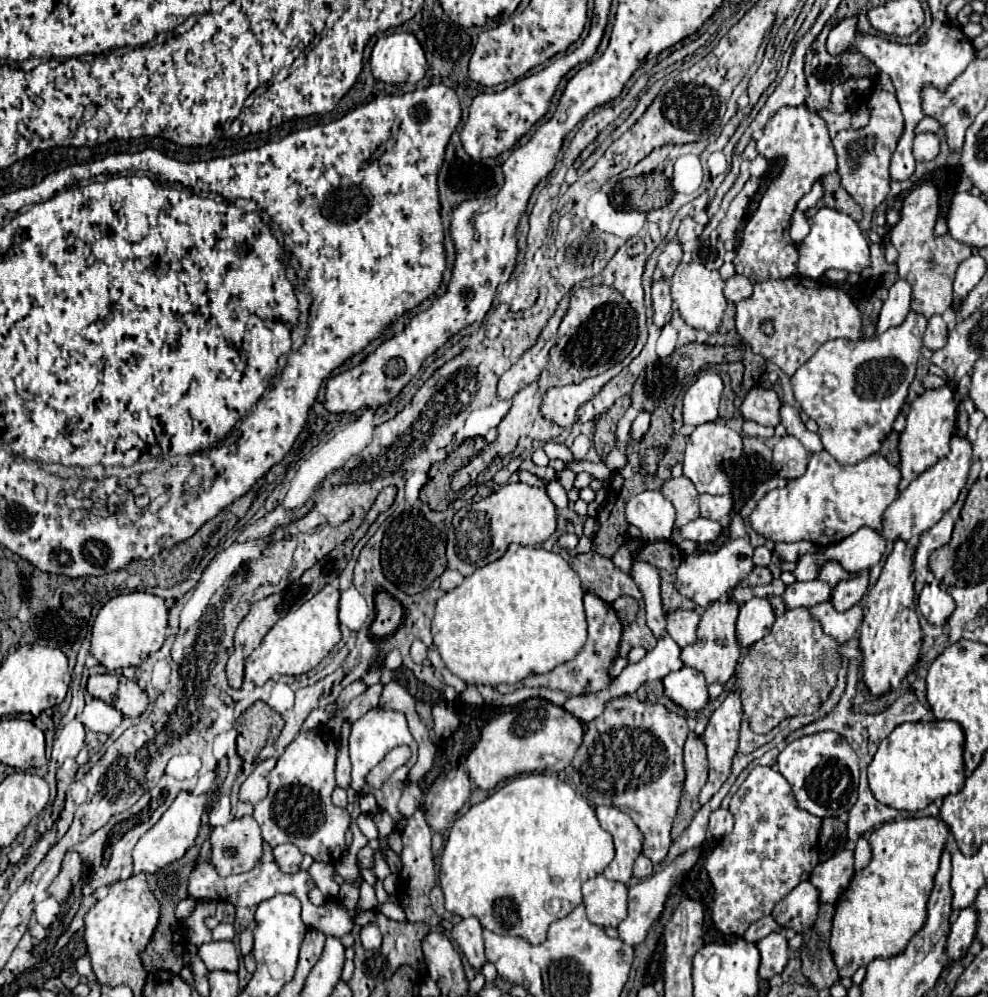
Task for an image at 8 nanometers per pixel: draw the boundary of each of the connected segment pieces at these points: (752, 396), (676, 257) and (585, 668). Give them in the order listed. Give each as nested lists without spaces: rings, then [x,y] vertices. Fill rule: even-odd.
[[[754,387],[742,401],[742,417],[748,421],[756,421],[758,425],[776,427],[780,423],[780,399],[776,391]]]
[[[670,241],[666,245],[666,249],[660,253],[658,265],[656,265],[660,269],[660,273],[662,273],[662,277],[670,279],[674,275],[676,267],[678,267],[680,259],[682,259],[682,247],[680,247],[680,243],[678,241]]]
[[[594,593],[584,595],[584,607],[586,607],[586,617],[588,617],[588,641],[586,641],[584,649],[572,661],[558,665],[554,671],[550,671],[546,675],[532,675],[518,685],[500,685],[498,691],[500,693],[512,693],[518,687],[542,687],[544,685],[548,689],[564,691],[568,697],[576,697],[576,695],[588,695],[588,693],[596,693],[596,691],[606,689],[614,681],[614,677],[608,671],[618,657],[622,623],[618,619],[616,611],[612,609],[612,605],[602,601]]]

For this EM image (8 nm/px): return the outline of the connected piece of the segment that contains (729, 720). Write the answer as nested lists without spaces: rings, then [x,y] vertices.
[[[728,693],[728,697],[722,701],[722,705],[710,715],[710,721],[706,725],[706,731],[702,735],[704,745],[706,745],[706,755],[708,755],[708,781],[700,793],[700,803],[704,805],[728,779],[730,769],[732,769],[732,757],[738,747],[738,731],[740,731],[740,719],[742,719],[742,705],[738,693]]]

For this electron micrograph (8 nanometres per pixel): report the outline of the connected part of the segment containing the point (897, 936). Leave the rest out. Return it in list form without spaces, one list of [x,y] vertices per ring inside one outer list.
[[[912,817],[884,823],[868,837],[872,861],[858,871],[836,901],[830,949],[840,977],[852,977],[874,959],[904,953],[908,941],[926,923],[926,903],[948,841],[948,827],[936,817]]]

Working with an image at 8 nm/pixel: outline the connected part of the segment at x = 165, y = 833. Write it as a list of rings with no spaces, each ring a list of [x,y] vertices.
[[[186,791],[178,793],[174,803],[160,817],[160,821],[138,839],[138,843],[134,847],[134,873],[142,873],[142,871],[156,873],[164,865],[180,859],[184,855],[186,847],[190,847],[198,835],[204,805],[206,805],[206,795],[192,795]]]

